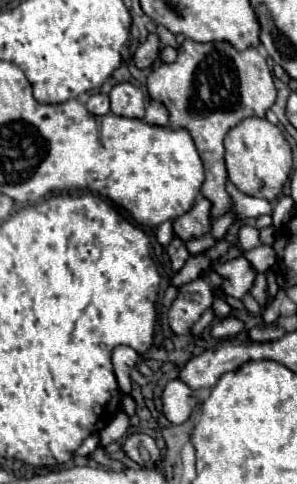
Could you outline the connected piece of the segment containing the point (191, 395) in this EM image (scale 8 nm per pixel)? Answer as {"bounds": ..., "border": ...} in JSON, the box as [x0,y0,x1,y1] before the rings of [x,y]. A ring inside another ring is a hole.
{"bounds":[163,380,197,424],"border":[[[169,380],[163,390],[163,414],[173,424],[183,424],[197,404],[197,392],[181,380]]]}

